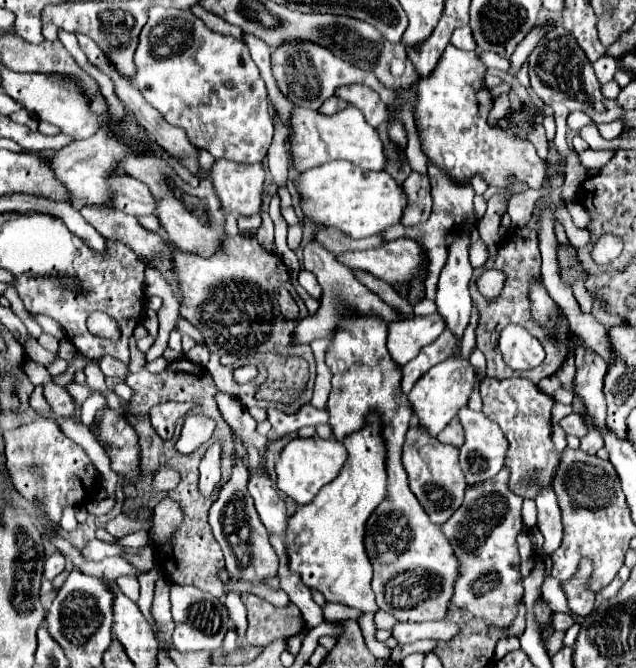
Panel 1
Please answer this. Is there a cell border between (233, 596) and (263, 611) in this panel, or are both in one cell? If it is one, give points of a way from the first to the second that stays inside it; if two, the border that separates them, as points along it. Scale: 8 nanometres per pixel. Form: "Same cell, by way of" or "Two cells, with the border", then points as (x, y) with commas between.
Two cells, with the border (241, 594), (242, 601), (244, 602), (244, 605), (247, 609), (247, 629), (245, 632), (244, 641)

